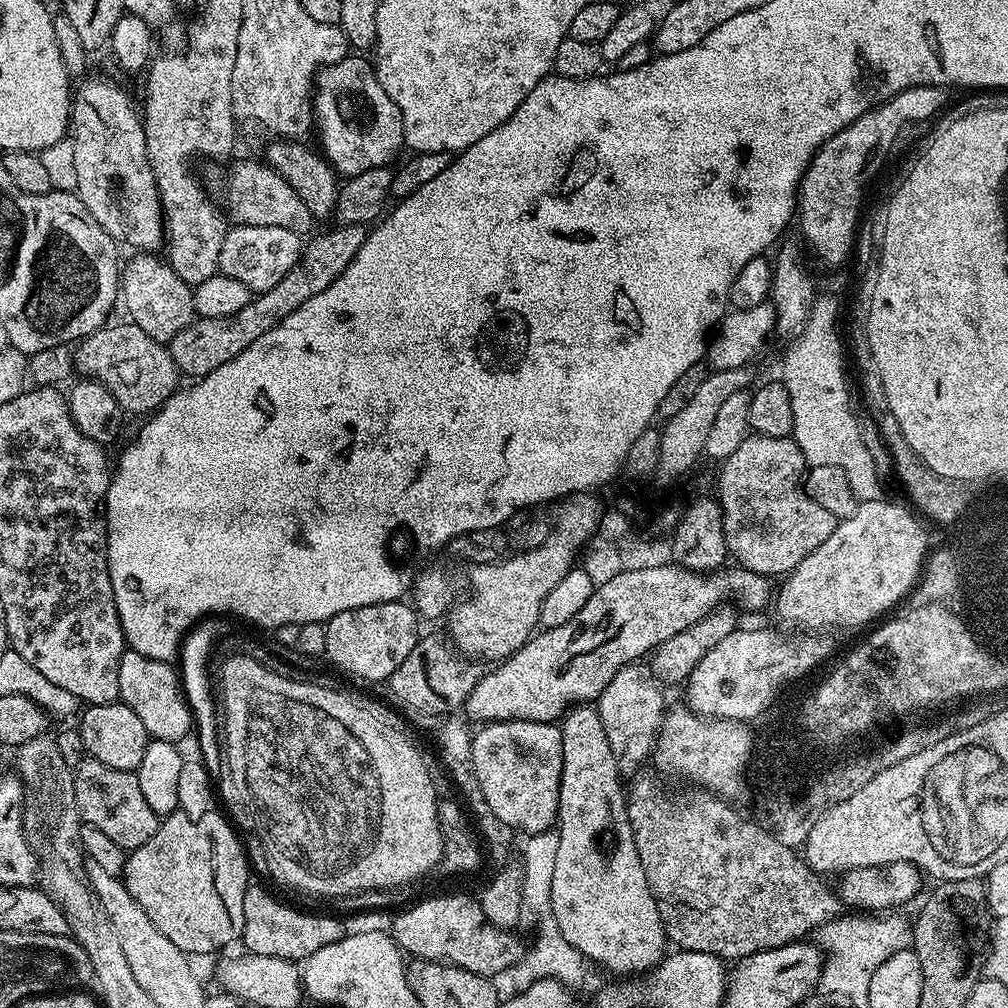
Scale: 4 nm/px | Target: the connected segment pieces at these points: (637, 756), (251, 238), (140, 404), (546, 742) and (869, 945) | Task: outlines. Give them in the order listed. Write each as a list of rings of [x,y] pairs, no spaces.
[[[639,663],[624,665],[598,697],[598,711],[604,723],[606,738],[616,754],[616,765],[628,778],[636,776],[645,767],[644,759],[653,755],[656,737],[660,735],[660,724],[666,711],[665,689],[649,669],[648,673],[640,667]]]
[[[236,224],[229,227],[228,233],[225,234],[222,252],[218,255],[217,266],[219,268],[219,275],[226,278],[234,278],[234,282],[242,282],[242,286],[246,286],[249,293],[259,294],[274,287],[298,263],[301,251],[301,237],[290,230],[282,230],[282,226]]]
[[[123,322],[124,324],[112,324],[97,328],[96,331],[89,333],[83,337],[75,345],[74,348],[74,368],[80,371],[79,375],[84,378],[96,380],[102,387],[116,399],[117,409],[128,412],[144,412],[143,414],[151,414],[177,391],[176,376],[178,377],[178,369],[168,354],[168,349],[163,343],[154,338],[150,338],[150,334],[146,334],[146,330],[142,330],[139,326],[131,322]]]
[[[493,720],[485,723],[481,732],[477,731],[472,738],[472,761],[490,802],[490,810],[502,818],[513,830],[524,831],[524,834],[547,832],[557,823],[560,811],[560,779],[564,770],[562,762],[562,733],[555,723],[547,720]]]
[[[844,914],[818,929],[818,944],[826,953],[824,973],[820,976],[818,988],[836,988],[836,992],[848,992],[856,1004],[864,1004],[864,988],[870,990],[870,978],[874,970],[878,970],[876,960],[880,960],[880,956],[890,958],[890,954],[906,952],[913,947],[912,924],[907,915],[854,915],[858,916]]]

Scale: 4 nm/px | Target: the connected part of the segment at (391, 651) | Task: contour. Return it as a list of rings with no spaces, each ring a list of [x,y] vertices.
[[[392,600],[389,604],[371,604],[330,617],[324,624],[326,650],[324,656],[336,668],[360,680],[387,681],[408,660],[410,650],[418,646],[418,615],[411,603]]]

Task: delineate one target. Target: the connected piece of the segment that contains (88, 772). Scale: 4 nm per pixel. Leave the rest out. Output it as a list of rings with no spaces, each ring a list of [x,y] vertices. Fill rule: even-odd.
[[[85,758],[75,769],[74,798],[81,821],[89,828],[102,830],[110,842],[125,850],[150,842],[162,823],[161,817],[150,810],[150,805],[143,797],[135,771],[118,770],[91,758]]]

